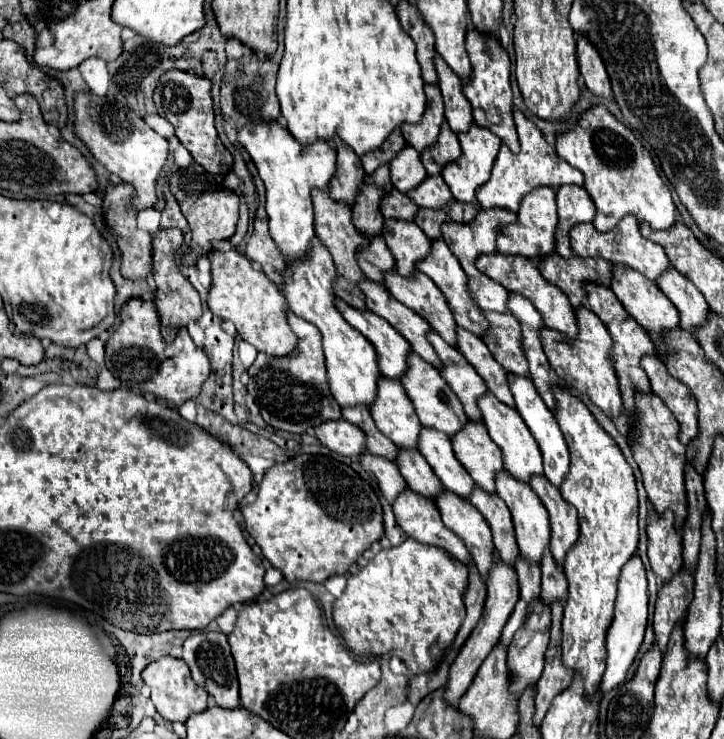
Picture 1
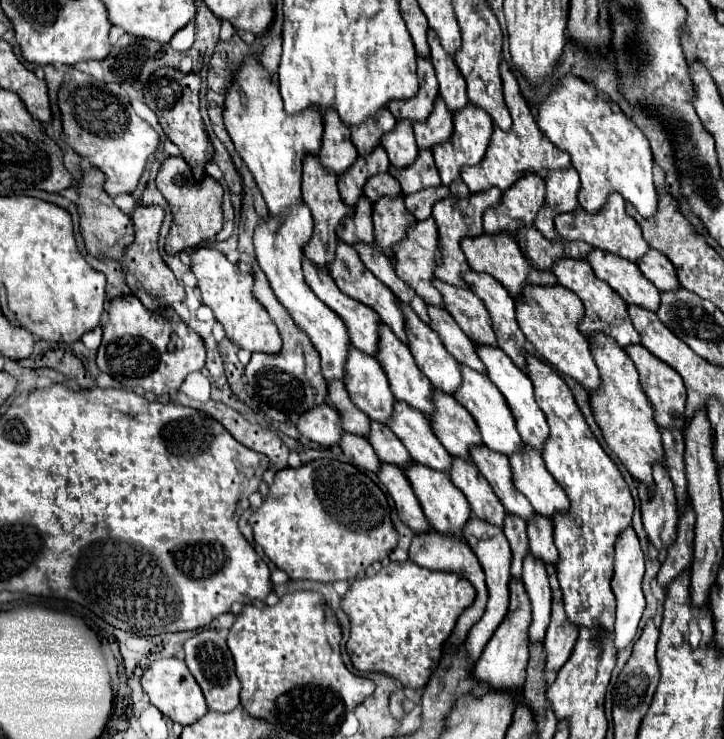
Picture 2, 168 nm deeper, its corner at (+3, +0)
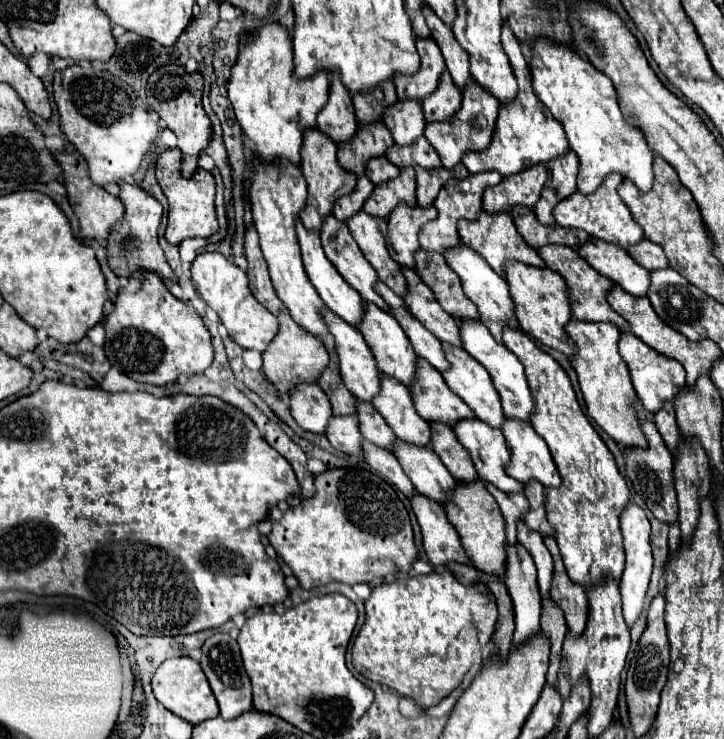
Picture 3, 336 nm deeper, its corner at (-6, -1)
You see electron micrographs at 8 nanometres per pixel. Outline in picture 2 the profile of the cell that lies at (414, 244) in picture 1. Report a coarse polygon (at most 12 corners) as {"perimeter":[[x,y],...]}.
{"perimeter":[[404,193],[372,203],[374,243],[392,251],[414,221]]}

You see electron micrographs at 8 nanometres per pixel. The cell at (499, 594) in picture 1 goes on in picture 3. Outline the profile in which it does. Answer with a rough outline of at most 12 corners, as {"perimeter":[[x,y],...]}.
{"perimeter":[[483,482],[445,508],[481,572],[505,576],[505,518]]}

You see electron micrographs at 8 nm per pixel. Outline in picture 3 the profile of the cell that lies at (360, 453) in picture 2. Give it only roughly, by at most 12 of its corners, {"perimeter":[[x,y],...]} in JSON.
{"perimeter":[[333,416],[327,440],[335,450],[363,460],[357,416]]}

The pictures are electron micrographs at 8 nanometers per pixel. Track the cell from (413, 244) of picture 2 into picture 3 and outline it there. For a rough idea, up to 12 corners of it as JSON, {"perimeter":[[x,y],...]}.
{"perimeter":[[399,204],[389,216],[389,252],[415,270],[421,228],[437,210]]}

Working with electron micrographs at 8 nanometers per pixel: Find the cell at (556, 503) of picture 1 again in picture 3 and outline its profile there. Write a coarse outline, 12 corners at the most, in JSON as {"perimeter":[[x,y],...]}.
{"perimeter":[[507,418],[501,432],[509,476],[561,486],[549,448],[531,424]]}

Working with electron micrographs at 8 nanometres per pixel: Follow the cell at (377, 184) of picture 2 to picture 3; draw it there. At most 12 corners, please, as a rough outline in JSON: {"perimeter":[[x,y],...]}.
{"perimeter":[[385,156],[367,164],[367,178],[379,186],[395,180],[399,168]]}

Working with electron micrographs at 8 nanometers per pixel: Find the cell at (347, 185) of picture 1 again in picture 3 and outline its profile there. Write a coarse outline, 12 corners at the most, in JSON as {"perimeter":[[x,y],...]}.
{"perimeter":[[331,74],[329,100],[317,128],[335,144],[353,140],[351,94]]}

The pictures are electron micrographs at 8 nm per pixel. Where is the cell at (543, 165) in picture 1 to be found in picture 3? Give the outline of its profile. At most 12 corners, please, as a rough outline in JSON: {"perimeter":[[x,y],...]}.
{"perimeter":[[507,22],[501,42],[519,94],[501,106],[491,146],[467,152],[471,174],[513,176],[569,152],[537,100]]}

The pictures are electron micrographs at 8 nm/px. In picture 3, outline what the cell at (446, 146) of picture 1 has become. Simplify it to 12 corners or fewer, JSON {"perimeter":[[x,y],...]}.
{"perimeter":[[449,72],[421,102],[425,122],[449,120],[461,108],[461,90]]}

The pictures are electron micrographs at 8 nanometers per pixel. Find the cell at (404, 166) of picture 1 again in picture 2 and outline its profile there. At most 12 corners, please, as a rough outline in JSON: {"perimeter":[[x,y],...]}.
{"perimeter":[[398,121],[380,139],[390,163],[408,167],[418,155],[412,123]]}

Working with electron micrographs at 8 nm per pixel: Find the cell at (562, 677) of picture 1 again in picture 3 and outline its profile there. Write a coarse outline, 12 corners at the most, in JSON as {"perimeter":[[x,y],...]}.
{"perimeter":[[555,538],[545,546],[555,560],[551,598],[569,634],[583,634],[587,594],[569,580]]}

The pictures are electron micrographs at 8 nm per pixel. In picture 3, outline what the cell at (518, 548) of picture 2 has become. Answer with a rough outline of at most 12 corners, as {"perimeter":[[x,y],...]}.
{"perimeter":[[493,484],[487,490],[497,500],[507,522],[505,534],[517,546],[517,524],[529,512],[525,494],[507,494]]}

